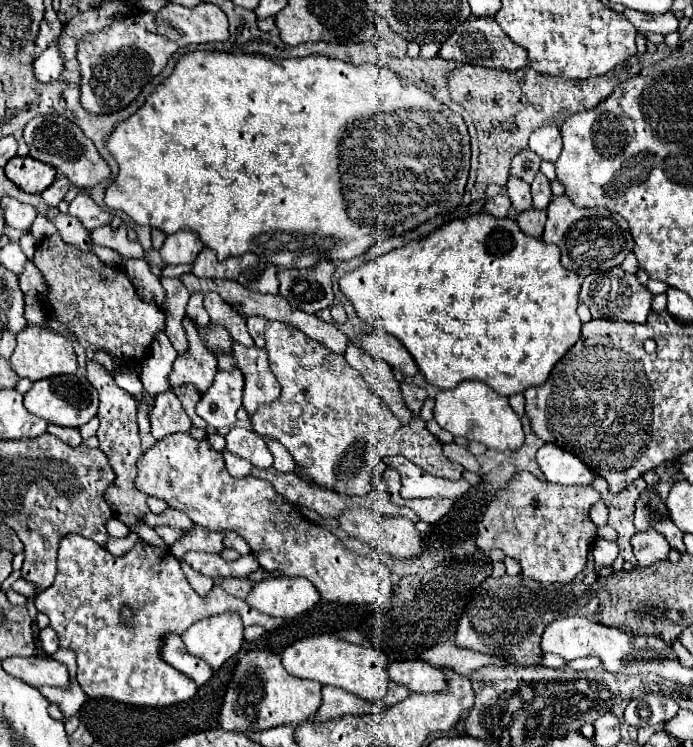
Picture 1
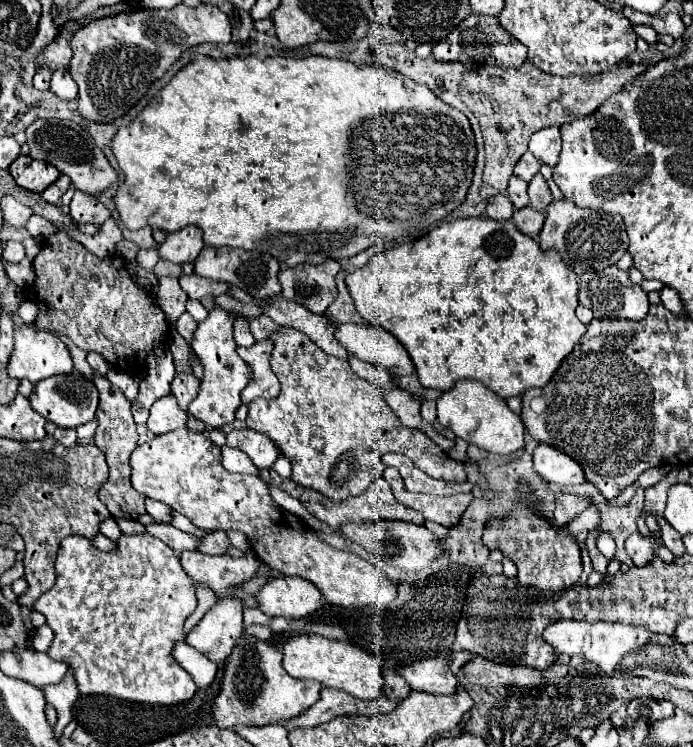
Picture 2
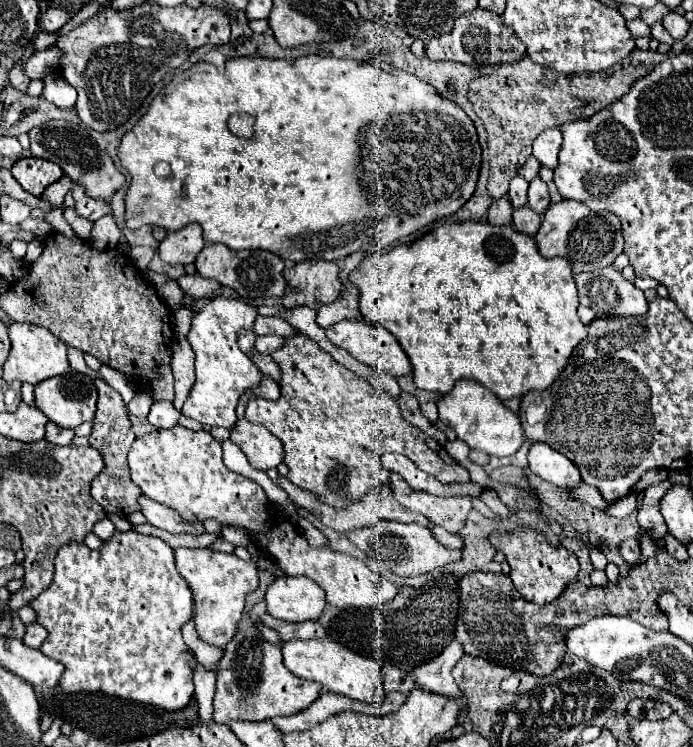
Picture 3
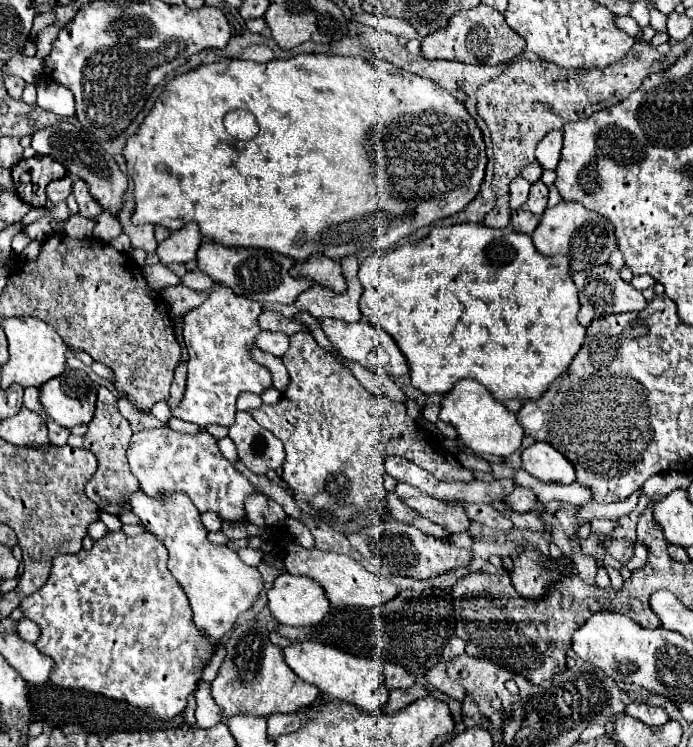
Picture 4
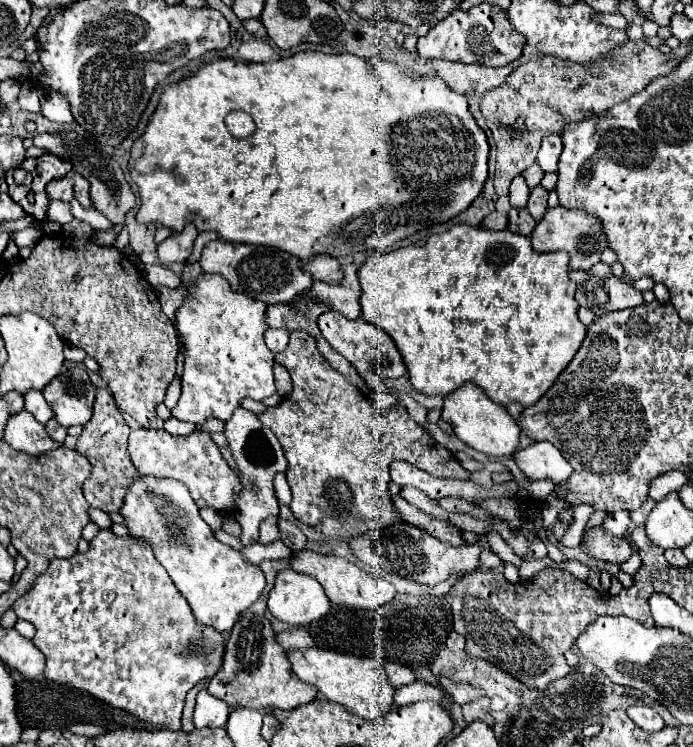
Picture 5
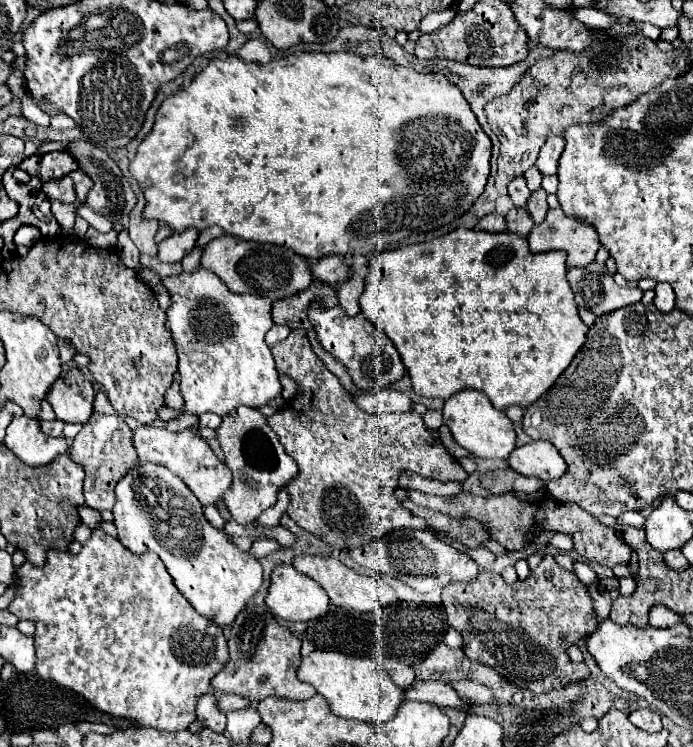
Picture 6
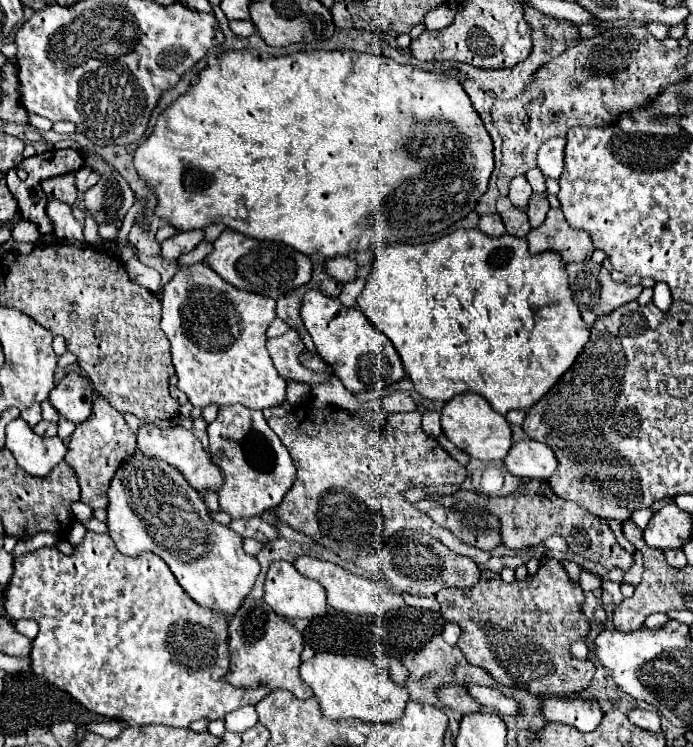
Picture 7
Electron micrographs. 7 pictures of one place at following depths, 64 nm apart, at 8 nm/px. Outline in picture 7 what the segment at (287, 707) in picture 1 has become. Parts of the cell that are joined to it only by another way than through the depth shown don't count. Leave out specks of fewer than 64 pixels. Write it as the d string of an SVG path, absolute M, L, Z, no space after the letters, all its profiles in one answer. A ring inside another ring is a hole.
M244 600L240 612L232 616L228 624L228 644L230 644L230 670L224 676L224 682L234 688L268 688L274 690L288 690L298 700L312 698L314 692L308 684L304 684L298 676L300 666L300 652L302 652L302 634L288 624L284 618L276 616L264 600Z

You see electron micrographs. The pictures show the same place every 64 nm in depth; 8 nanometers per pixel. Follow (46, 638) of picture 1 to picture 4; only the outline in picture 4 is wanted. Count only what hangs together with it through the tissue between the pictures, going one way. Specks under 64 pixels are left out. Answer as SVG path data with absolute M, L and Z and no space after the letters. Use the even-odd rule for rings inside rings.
M24 618L24 620L18 622L18 634L20 634L20 638L24 638L26 642L36 644L36 642L40 640L40 626L38 626L36 622Z

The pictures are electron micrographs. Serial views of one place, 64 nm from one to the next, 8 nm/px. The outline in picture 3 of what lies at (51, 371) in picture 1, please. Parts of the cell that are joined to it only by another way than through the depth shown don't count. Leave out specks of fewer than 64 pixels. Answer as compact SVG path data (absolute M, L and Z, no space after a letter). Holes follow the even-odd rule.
M14 322L14 324L10 324L8 334L12 340L12 350L10 350L10 356L4 364L4 372L2 372L4 380L8 380L8 382L20 380L20 382L38 384L46 378L60 376L60 374L68 372L70 362L66 358L66 344L60 338L56 338L52 332L48 332L46 328Z

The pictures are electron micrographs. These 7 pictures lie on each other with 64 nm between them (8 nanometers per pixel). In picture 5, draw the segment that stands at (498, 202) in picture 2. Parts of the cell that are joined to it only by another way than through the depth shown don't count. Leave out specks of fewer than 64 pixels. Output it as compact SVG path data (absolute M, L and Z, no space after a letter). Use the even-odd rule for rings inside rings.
M494 210L482 220L482 226L488 230L504 230L508 226L508 214Z

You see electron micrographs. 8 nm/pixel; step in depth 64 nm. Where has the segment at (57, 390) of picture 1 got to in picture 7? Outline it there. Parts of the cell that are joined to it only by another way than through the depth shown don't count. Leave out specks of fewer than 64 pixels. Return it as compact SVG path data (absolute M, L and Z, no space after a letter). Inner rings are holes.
M68 372L56 388L50 392L50 404L58 410L60 418L66 418L74 424L88 420L92 412L94 390L86 376L78 372Z

